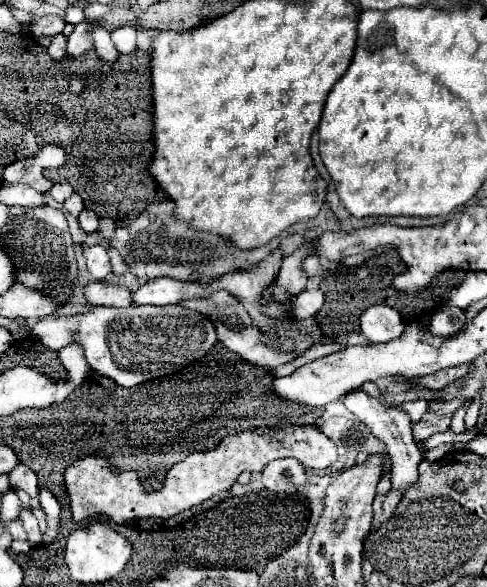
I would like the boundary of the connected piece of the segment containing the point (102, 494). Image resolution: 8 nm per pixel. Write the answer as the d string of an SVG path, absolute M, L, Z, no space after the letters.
M275 426L275 428L249 428L223 436L211 450L197 450L185 460L173 464L163 476L157 490L147 490L149 478L139 476L135 470L113 472L101 458L79 460L65 472L65 488L75 522L85 518L105 516L115 524L125 524L133 518L171 518L191 506L209 500L215 494L229 490L241 472L261 472L271 460L297 458L305 468L325 470L337 462L337 444L313 426Z

